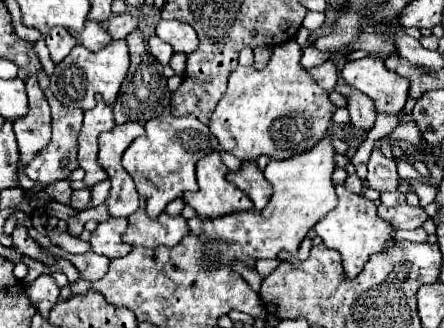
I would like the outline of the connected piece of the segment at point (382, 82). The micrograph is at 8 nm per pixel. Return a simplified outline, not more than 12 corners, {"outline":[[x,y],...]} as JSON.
{"outline":[[383,58],[351,60],[341,74],[375,102],[377,112],[403,110],[409,80]]}

